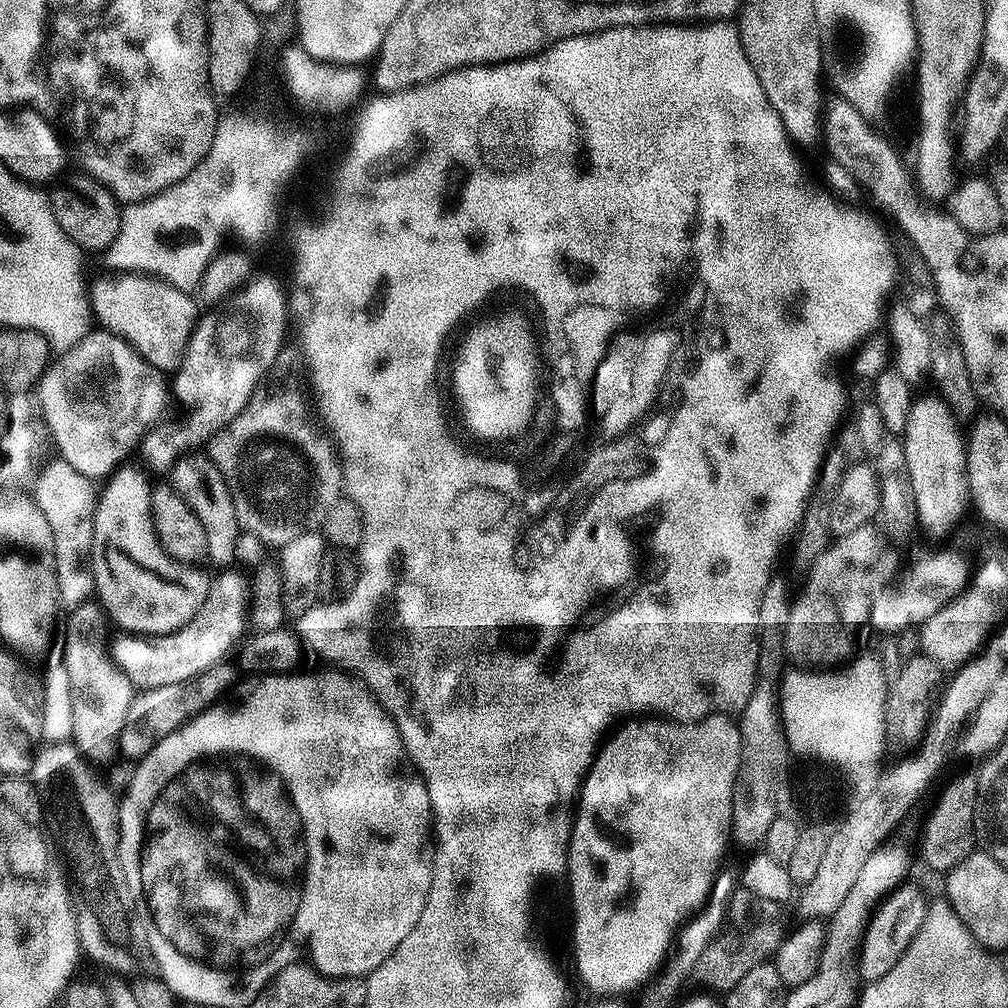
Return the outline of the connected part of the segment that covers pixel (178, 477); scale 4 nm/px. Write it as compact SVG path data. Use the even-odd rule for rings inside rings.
M182 454L170 469L170 483L182 502L194 510L198 522L202 522L202 531L206 533L208 560L224 564L220 566L231 565L234 561L234 542L238 542L241 531L238 514L234 514L234 498L230 498L230 490L222 474L218 474L218 466L214 466L207 454Z

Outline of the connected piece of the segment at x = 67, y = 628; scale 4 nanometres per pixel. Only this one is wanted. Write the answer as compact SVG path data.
M88 599L67 613L62 637L65 648L65 664L73 694L74 726L71 739L80 752L93 765L101 766L120 747L122 726L126 726L126 714L130 714L130 702L137 689L130 678L116 664L110 647L108 628L110 621L103 604Z

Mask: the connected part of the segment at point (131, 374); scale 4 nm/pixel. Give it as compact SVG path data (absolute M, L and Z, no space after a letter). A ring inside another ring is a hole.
M103 330L89 331L73 348L63 349L59 356L60 362L49 367L38 385L38 412L43 427L46 432L48 427L58 456L68 462L74 471L89 478L107 478L127 461L124 459L135 448L137 451L145 432L163 417L160 415L164 412L168 396L170 400L169 389L168 392L164 389L165 377L152 365L146 364L135 348L119 336Z

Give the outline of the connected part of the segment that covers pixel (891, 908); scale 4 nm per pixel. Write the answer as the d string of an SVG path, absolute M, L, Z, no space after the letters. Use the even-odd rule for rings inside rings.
M897 887L876 904L867 927L864 929L864 936L858 949L858 972L863 979L865 976L865 981L873 982L880 980L883 976L889 976L894 970L894 966L906 954L909 946L917 939L925 920L928 918L929 901L924 901L924 896L918 889L904 887Z

